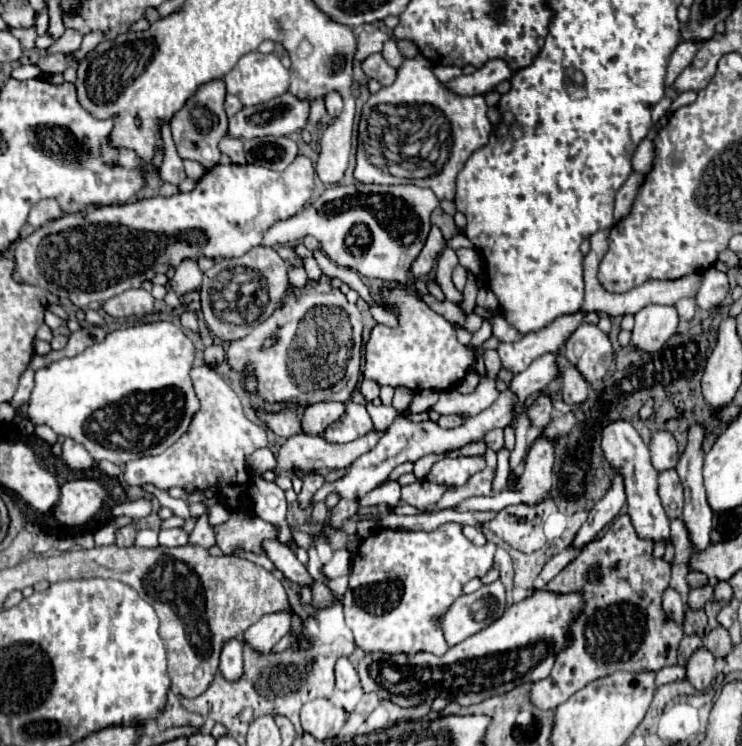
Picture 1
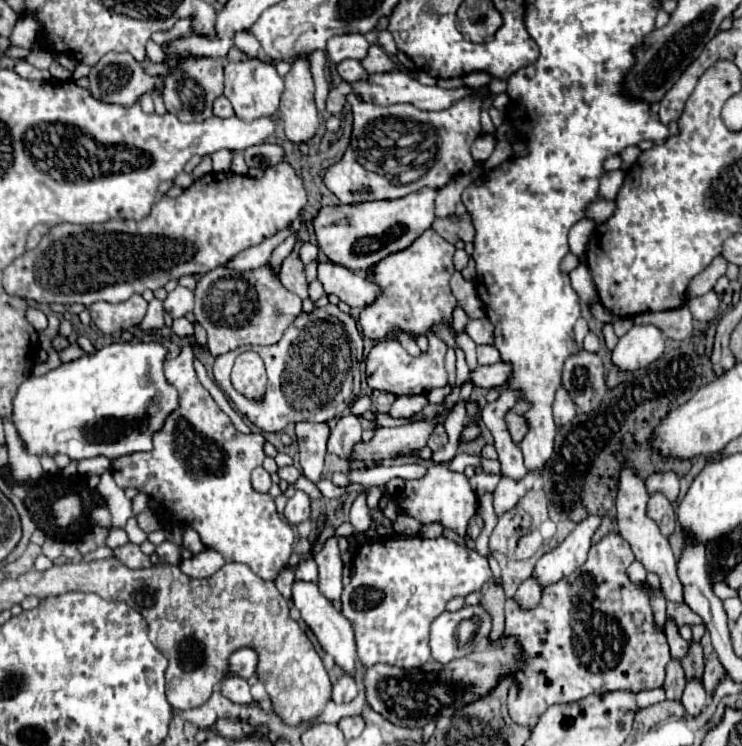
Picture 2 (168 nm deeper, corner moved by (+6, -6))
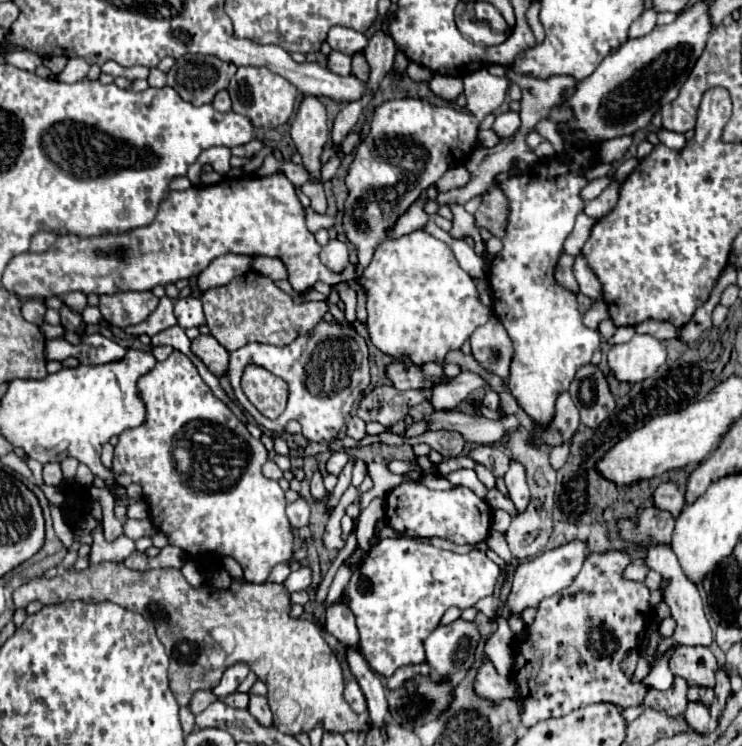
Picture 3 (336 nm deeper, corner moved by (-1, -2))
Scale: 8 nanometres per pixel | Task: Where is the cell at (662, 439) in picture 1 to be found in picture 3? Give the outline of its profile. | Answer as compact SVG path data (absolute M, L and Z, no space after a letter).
M669 482L669 484L661 484L661 486L655 490L653 498L655 498L655 506L657 506L659 510L671 512L673 518L677 518L677 516L681 514L683 506L685 506L683 492L679 490L679 486L675 486L675 484L671 484L671 482Z

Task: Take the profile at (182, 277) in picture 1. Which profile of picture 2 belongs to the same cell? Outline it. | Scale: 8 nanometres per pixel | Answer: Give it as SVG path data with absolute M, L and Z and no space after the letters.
M176 286L172 292L168 292L166 300L164 300L164 308L172 318L180 318L186 312L190 312L194 306L194 292L184 288L184 286Z

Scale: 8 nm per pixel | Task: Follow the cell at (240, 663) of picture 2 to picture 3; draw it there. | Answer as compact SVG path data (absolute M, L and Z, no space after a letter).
M235 664L235 666L231 666L231 668L227 668L225 670L225 674L223 674L223 678L221 678L221 682L211 690L213 694L217 694L217 698L219 700L223 700L225 696L229 696L231 692L235 692L237 690L237 686L245 680L245 676L249 674L249 670L247 670L247 666L243 666L243 664Z

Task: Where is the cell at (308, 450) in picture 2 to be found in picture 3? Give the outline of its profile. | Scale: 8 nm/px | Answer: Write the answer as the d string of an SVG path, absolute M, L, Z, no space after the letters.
M315 472L313 478L311 478L311 496L313 496L313 500L317 500L317 502L325 500L325 496L327 496L325 486L323 486L323 478L321 478L319 472Z

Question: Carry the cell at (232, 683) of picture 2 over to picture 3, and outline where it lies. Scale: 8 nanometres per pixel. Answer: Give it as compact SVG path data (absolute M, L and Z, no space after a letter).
M251 694L249 712L251 712L251 716L255 716L255 720L261 726L273 726L273 716L271 716L271 710L269 710L269 704L267 704L265 696L253 696Z

